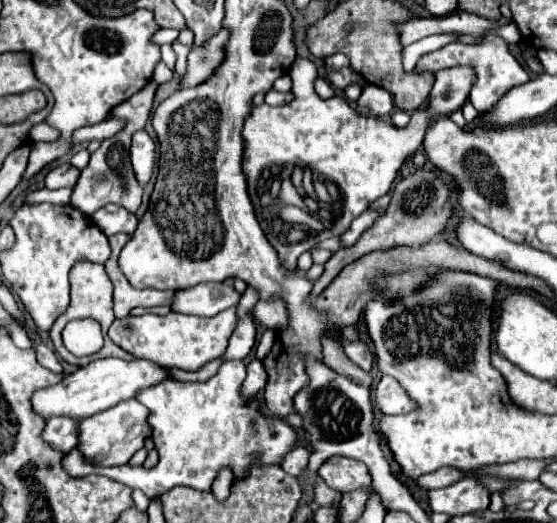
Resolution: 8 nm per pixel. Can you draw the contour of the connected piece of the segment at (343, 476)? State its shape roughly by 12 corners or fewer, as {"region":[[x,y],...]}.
{"region":[[350,457],[326,459],[318,475],[340,493],[372,487],[368,467]]}

